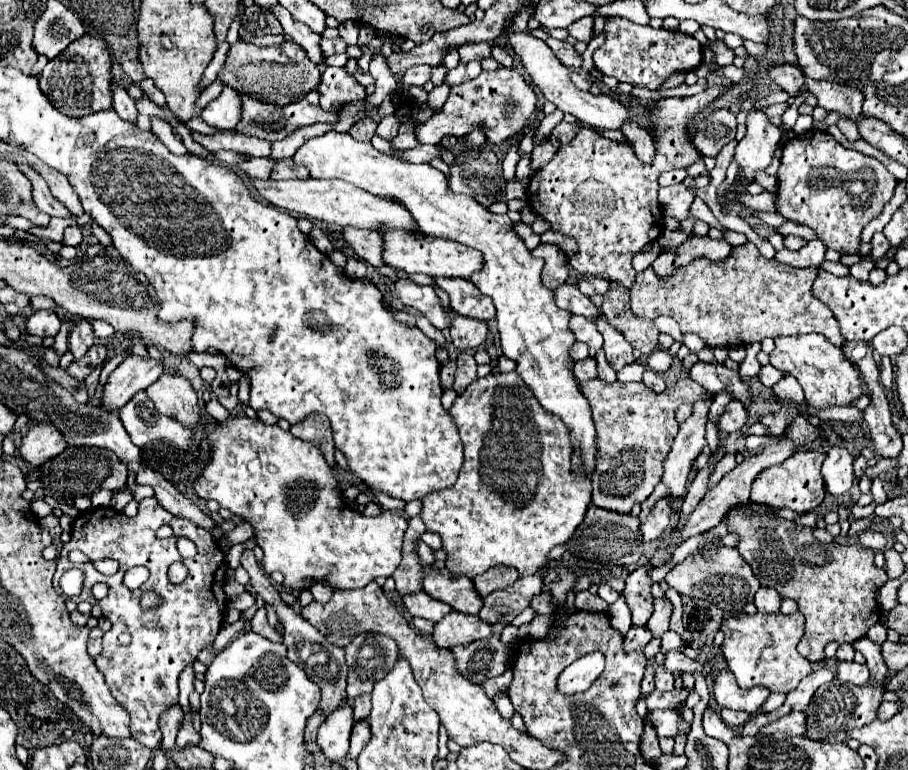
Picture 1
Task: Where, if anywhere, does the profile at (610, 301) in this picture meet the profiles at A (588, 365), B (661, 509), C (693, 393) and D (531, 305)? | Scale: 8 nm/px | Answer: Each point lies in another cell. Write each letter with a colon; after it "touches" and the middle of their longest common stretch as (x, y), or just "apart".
A: apart
B: apart
C: apart
D: apart

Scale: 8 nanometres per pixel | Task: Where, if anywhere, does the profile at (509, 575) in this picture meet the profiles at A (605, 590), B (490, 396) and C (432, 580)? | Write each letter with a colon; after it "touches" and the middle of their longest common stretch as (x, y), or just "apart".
A: apart
B: touches (497, 565)
C: touches (476, 589)

